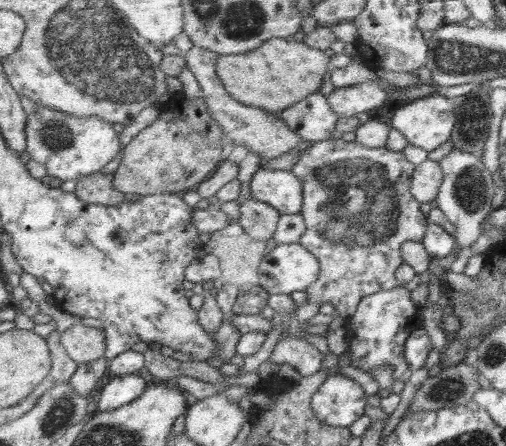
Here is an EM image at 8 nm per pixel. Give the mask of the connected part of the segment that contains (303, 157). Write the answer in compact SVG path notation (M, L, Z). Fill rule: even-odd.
M340 138L315 142L299 155L294 166L291 170L301 176L305 184L311 184L311 194L305 196L303 208L307 230L300 243L315 253L321 265L320 278L306 290L306 302L331 304L342 318L352 317L366 296L402 286L412 287L402 283L396 272L404 262L403 244L409 241L421 243L430 223L429 214L425 217L421 212L421 202L413 197L411 190L416 165L403 153L386 146L369 148L356 140L348 142Z

